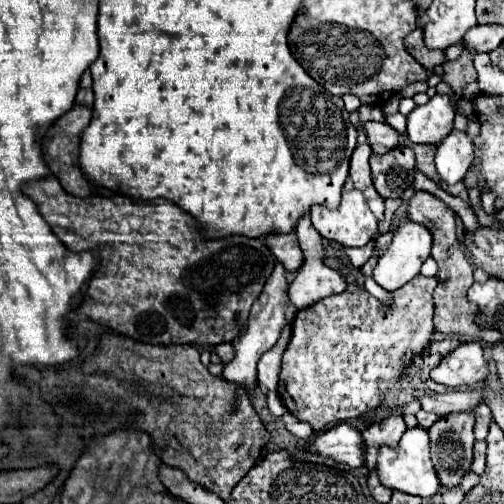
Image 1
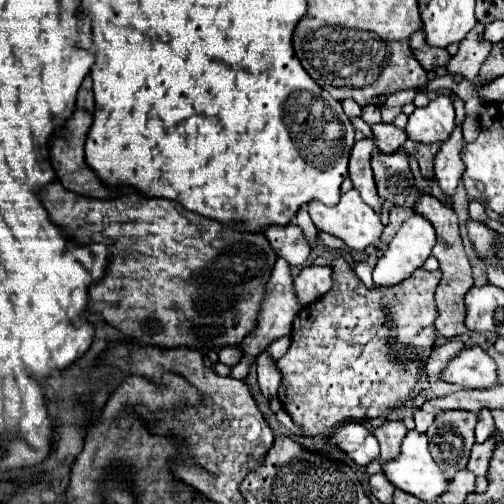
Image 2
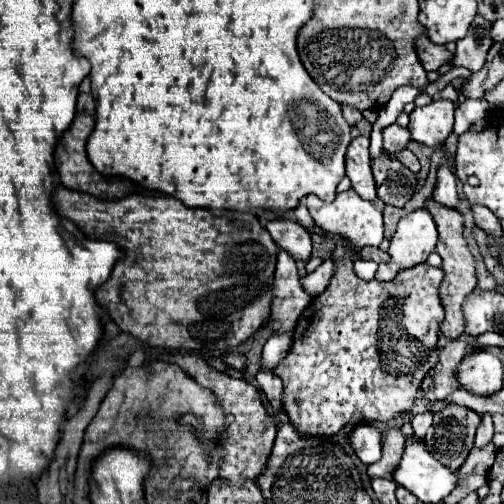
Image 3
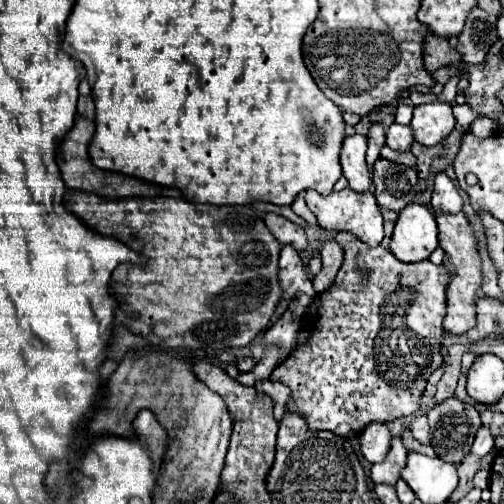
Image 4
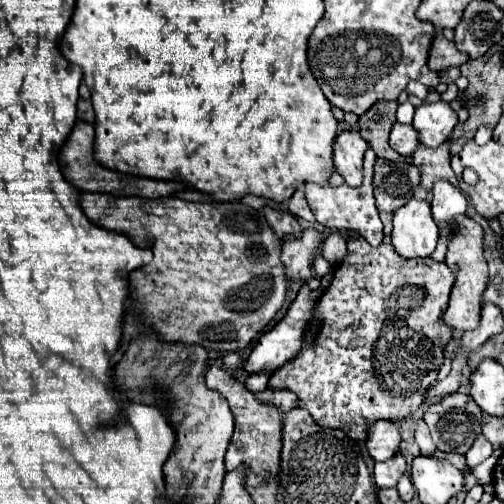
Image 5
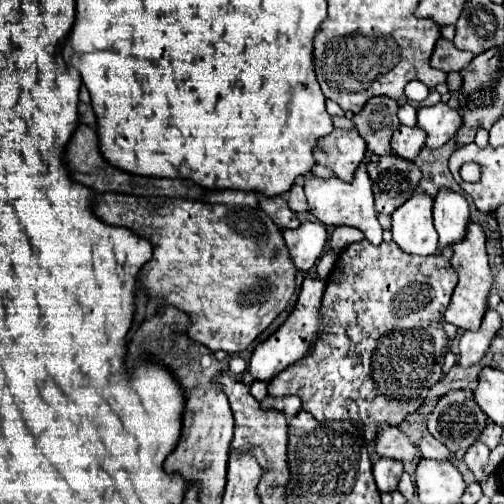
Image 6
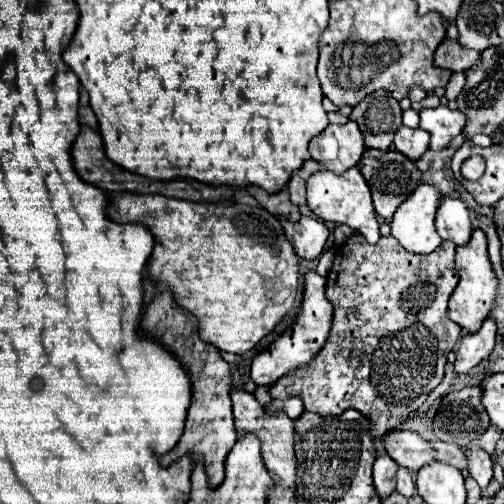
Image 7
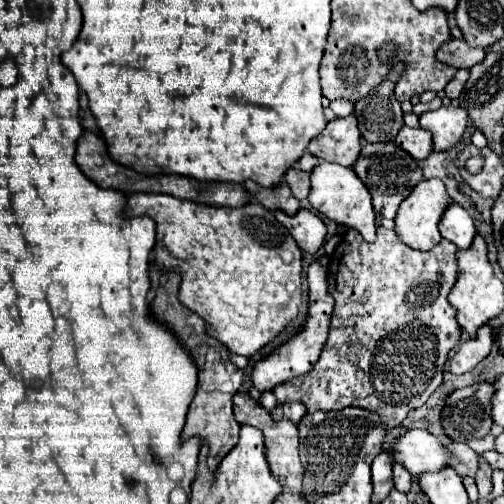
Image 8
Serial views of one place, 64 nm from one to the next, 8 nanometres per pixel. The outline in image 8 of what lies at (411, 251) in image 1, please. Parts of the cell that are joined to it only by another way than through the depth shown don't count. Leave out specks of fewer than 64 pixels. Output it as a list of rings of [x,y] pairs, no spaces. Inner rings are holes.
[[[436,178],[422,180],[412,190],[412,194],[400,204],[398,214],[394,218],[394,232],[400,236],[400,240],[404,244],[408,244],[414,250],[424,250],[424,252],[432,250],[442,240],[442,236],[438,232],[438,222],[448,206],[448,202],[450,202],[450,198],[446,194],[446,186],[440,180],[436,180]]]

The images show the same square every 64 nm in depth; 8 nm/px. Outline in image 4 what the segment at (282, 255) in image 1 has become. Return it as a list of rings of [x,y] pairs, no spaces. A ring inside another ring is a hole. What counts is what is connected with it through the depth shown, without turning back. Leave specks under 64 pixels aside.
[[[268,214],[266,224],[268,224],[268,230],[276,236],[276,240],[280,240],[280,244],[288,244],[288,246],[296,248],[298,252],[306,252],[308,236],[302,226],[296,226],[294,222],[290,222],[282,216],[276,216],[276,214]]]

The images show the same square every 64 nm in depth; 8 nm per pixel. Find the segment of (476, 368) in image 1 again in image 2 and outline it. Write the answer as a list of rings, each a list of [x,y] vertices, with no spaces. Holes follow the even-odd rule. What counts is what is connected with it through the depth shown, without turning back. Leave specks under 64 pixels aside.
[[[472,346],[460,350],[442,368],[440,378],[462,388],[486,388],[496,384],[496,364],[480,346]]]

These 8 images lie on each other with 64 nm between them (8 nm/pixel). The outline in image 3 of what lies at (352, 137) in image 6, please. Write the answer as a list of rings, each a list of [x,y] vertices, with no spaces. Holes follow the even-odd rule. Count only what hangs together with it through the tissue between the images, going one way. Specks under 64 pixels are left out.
[[[358,136],[350,142],[348,154],[346,154],[346,176],[352,180],[352,188],[358,192],[360,198],[374,202],[376,186],[370,170],[368,146],[370,146],[370,140],[366,136]]]

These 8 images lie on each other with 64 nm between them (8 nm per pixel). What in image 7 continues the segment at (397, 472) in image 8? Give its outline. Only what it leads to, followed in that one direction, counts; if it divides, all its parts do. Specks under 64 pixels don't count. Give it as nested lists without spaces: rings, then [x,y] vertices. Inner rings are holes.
[[[406,468],[398,470],[398,488],[396,490],[406,498],[410,498],[414,494],[414,482],[412,482],[412,476]]]

